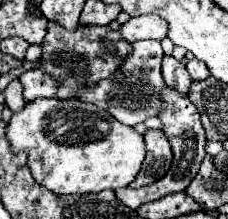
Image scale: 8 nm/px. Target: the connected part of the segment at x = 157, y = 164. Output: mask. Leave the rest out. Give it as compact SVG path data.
M146 130L144 140L146 140L146 158L130 188L142 188L156 182L158 178L166 176L172 164L172 150L162 130Z

